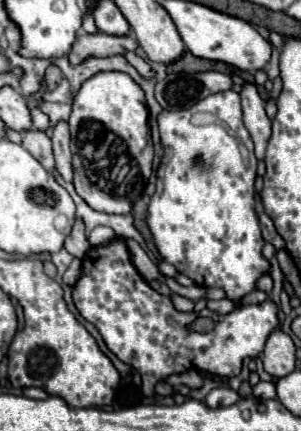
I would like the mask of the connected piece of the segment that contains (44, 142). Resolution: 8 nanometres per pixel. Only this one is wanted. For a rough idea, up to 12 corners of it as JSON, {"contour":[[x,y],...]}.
{"contour":[[36,127],[22,131],[22,147],[54,171],[52,141]]}

